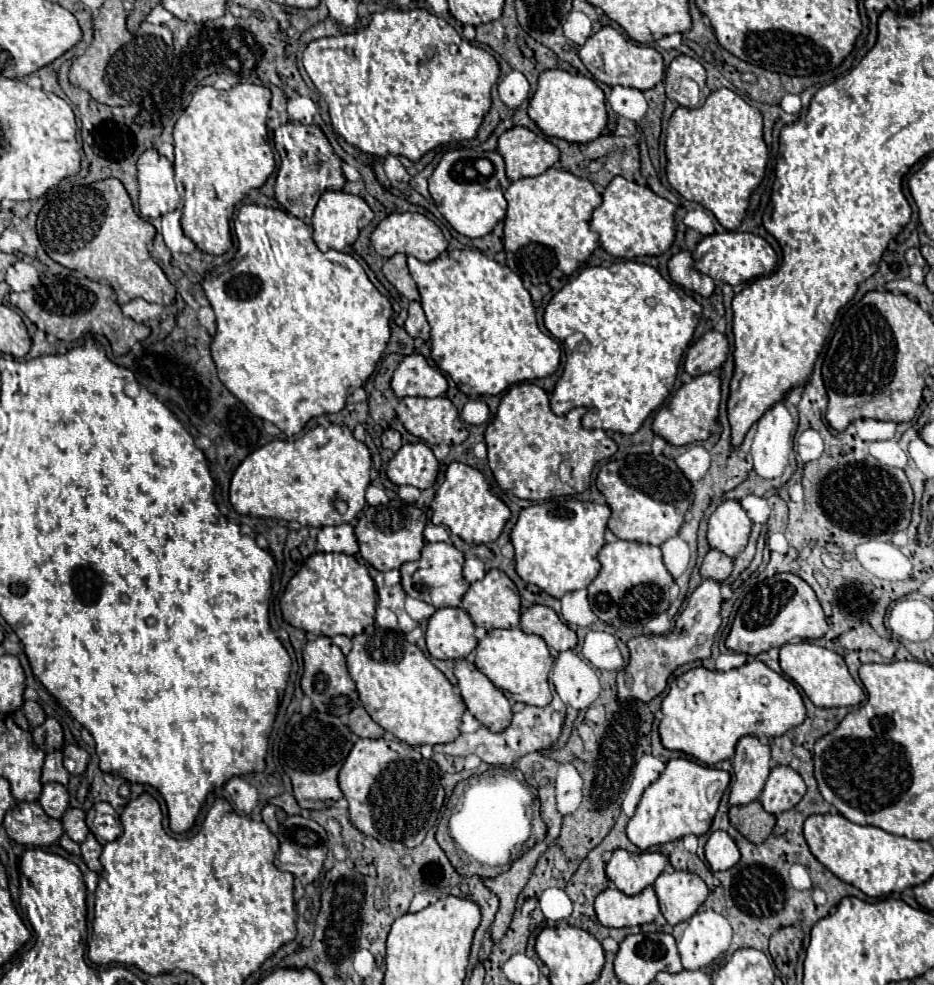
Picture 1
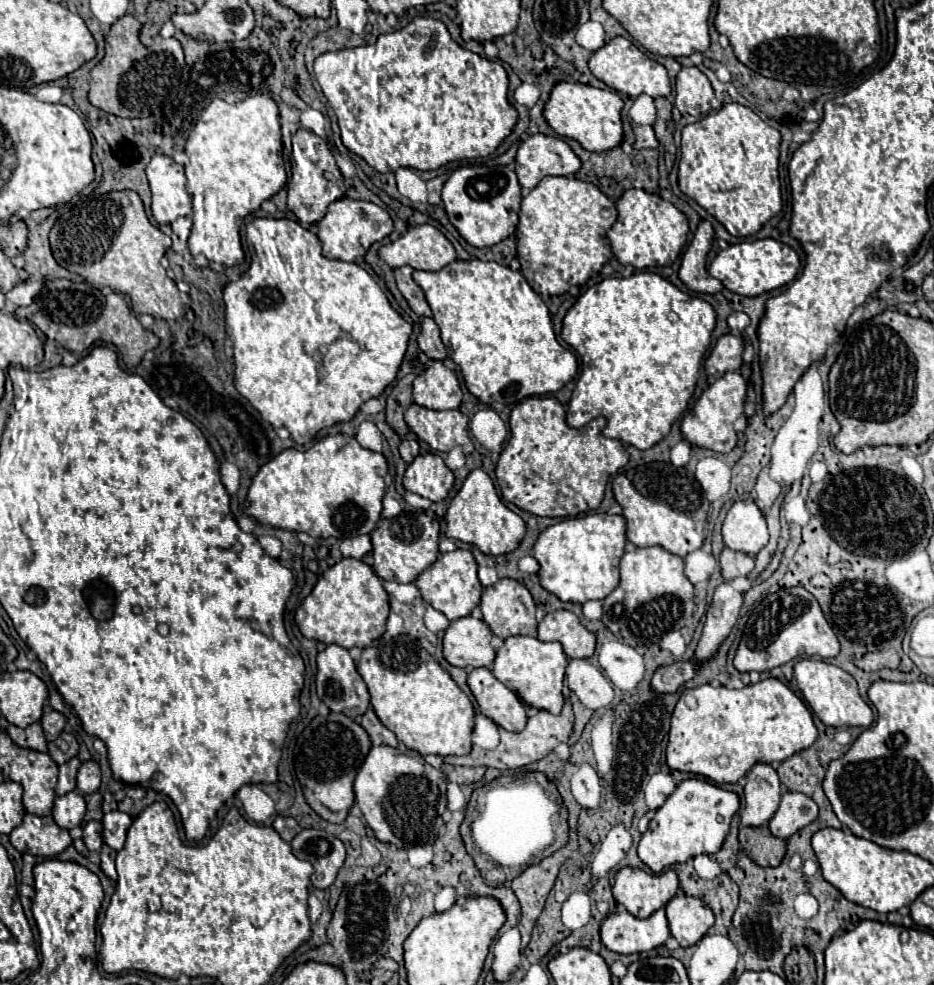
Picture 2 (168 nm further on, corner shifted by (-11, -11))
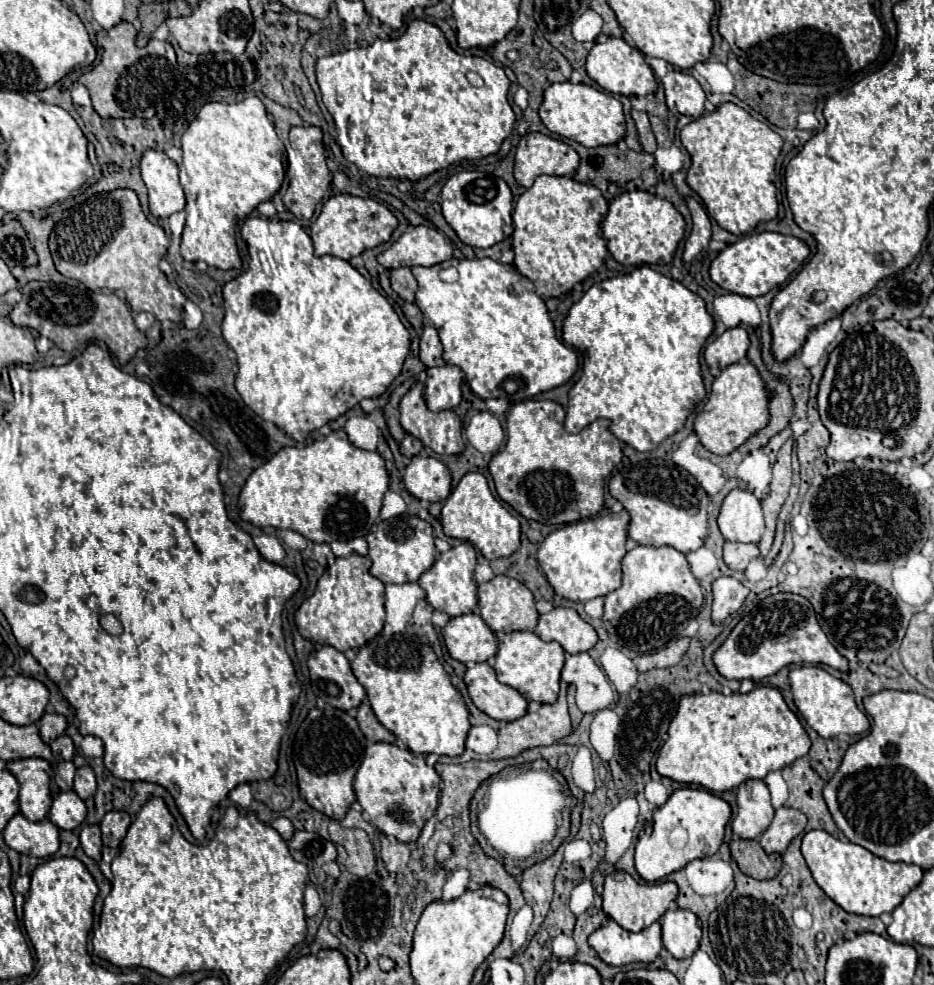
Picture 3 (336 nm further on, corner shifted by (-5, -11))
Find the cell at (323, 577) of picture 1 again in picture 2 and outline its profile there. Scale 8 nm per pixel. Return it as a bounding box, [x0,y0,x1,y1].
[296,559,390,649]

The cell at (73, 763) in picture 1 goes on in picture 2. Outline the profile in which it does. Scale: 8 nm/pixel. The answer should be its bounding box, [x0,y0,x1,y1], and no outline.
[78,761,100,795]

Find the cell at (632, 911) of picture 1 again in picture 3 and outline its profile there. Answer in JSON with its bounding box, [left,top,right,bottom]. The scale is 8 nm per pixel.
[588,919,662,965]

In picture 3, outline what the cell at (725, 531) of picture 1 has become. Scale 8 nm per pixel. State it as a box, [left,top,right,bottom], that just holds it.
[718,489,764,543]

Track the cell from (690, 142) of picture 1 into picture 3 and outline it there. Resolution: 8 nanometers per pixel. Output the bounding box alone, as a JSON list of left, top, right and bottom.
[680,103,784,235]

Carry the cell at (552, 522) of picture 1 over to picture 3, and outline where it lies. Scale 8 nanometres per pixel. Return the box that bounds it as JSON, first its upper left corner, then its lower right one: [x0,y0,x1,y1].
[538,511,630,603]

